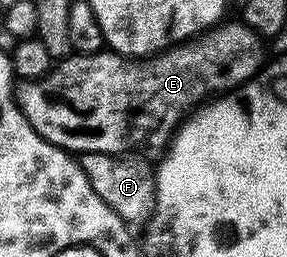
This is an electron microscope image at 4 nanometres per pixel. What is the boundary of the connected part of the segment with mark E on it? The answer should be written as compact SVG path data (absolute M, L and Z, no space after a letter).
M240 20L229 21L222 21L204 34L178 44L150 60L130 60L116 52L74 53L68 58L60 59L44 82L27 82L20 87L21 111L32 124L33 131L52 146L60 146L66 152L121 156L133 152L129 150L136 146L150 146L151 149L160 151L168 147L178 127L206 99L232 91L260 71L263 65L263 44L259 36Z

